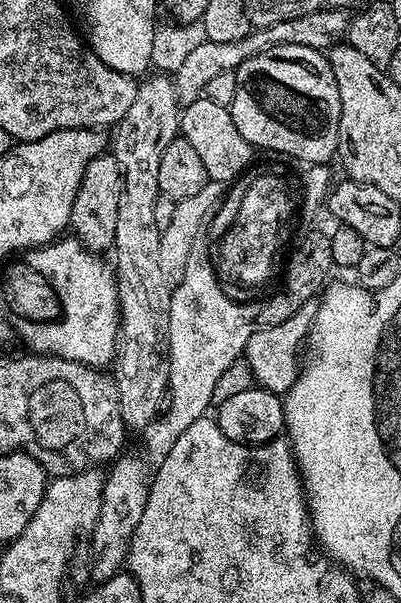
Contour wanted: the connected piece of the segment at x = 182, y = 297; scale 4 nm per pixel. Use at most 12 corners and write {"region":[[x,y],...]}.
{"region":[[194,239],[170,299],[166,408],[111,462],[93,582],[125,568],[152,479],[213,408],[257,306],[231,301]]}

